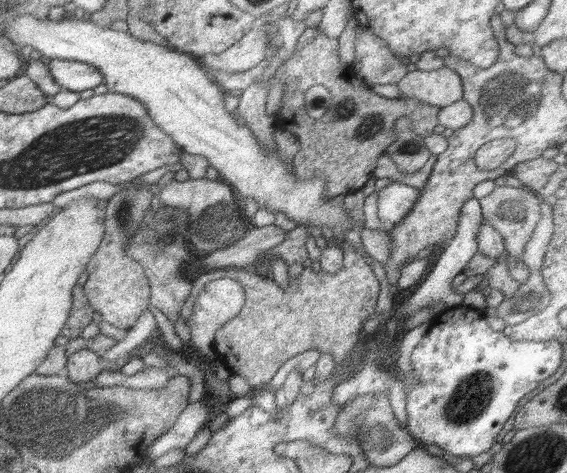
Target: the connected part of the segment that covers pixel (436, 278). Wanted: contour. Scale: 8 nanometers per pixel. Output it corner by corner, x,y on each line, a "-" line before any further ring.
471,198
463,204
461,208
461,216
459,216
459,224
457,224
457,234
447,242
447,248
445,252
435,260
431,272
427,274
427,278
419,284
419,288
409,296
409,302
407,302
407,316
409,314
415,314
417,310
421,310
423,306
427,306
429,302
445,302
447,308
455,308
455,306
461,306
463,302
463,296
457,296
453,292
453,286
451,286
451,280
453,276
457,276
459,272
465,270
465,266
471,262
471,258
475,256
475,252
479,250
477,248
477,240
475,240
475,232
477,232
477,226
481,224
481,204
477,198

